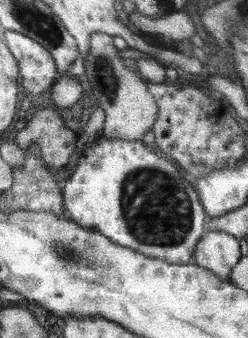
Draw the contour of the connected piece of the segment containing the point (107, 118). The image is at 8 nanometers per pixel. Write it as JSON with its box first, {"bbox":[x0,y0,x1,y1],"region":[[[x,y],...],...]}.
{"bbox":[83,31,156,141],"region":[[[100,31],[89,35],[89,48],[85,53],[83,60],[83,74],[86,75],[86,81],[90,86],[94,106],[100,107],[104,111],[104,121],[102,127],[102,137],[108,139],[127,139],[128,141],[138,141],[142,135],[151,129],[151,125],[156,119],[156,106],[148,90],[146,83],[137,72],[128,70],[122,58],[118,56],[118,50],[112,44],[111,37]]]}

